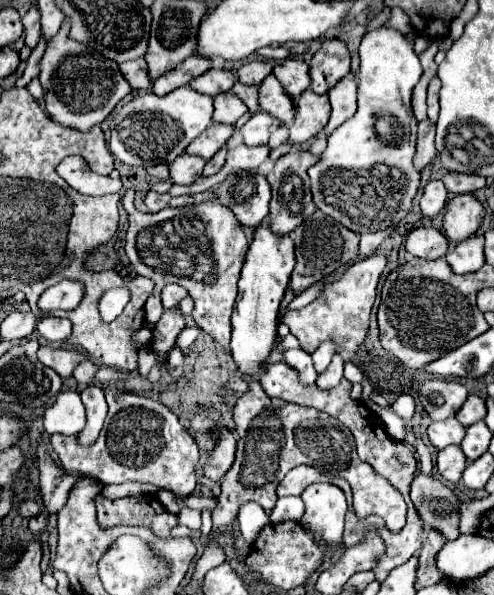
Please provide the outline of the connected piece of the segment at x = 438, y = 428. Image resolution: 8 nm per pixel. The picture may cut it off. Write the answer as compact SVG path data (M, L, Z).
M454 417L436 421L428 427L428 437L436 449L444 449L448 445L460 445L464 435L466 435L464 425L460 425L460 421L456 421Z

